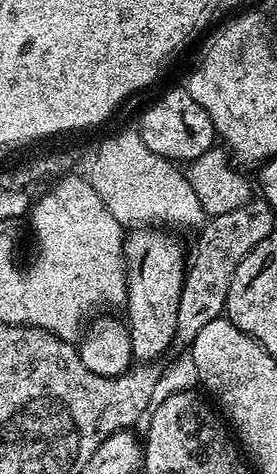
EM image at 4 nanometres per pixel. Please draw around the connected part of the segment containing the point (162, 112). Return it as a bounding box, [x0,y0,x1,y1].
[137,88,217,163]

